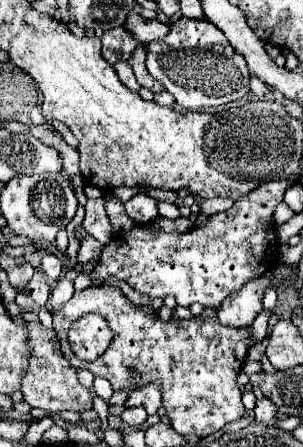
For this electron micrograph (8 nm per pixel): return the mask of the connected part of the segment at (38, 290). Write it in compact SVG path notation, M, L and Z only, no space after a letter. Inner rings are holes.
M37 270L37 272L33 274L33 278L31 278L31 282L29 282L27 288L29 288L29 296L33 298L33 302L37 302L37 304L41 304L41 306L47 304L47 298L49 298L51 288L49 288L49 284L45 282L45 274L43 274L41 270Z

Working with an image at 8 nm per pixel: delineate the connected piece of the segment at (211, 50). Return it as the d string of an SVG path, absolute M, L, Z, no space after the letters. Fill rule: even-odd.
M179 18L173 22L171 32L149 44L141 44L147 50L147 70L157 78L167 92L175 96L175 102L187 110L203 110L219 104L229 104L243 98L249 92L249 70L245 58L233 50L225 34L207 24L205 20Z

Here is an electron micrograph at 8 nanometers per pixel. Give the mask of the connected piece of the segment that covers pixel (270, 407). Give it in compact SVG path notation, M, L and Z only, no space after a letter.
M269 398L257 400L257 406L255 406L255 418L257 418L259 422L263 422L263 424L275 422L275 418L277 418L277 408L275 408L275 404L273 404Z

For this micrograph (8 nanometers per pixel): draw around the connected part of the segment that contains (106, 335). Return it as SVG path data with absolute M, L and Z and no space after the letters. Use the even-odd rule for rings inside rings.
M85 314L69 328L69 346L73 354L81 360L97 360L111 342L111 330L107 320L97 314Z

